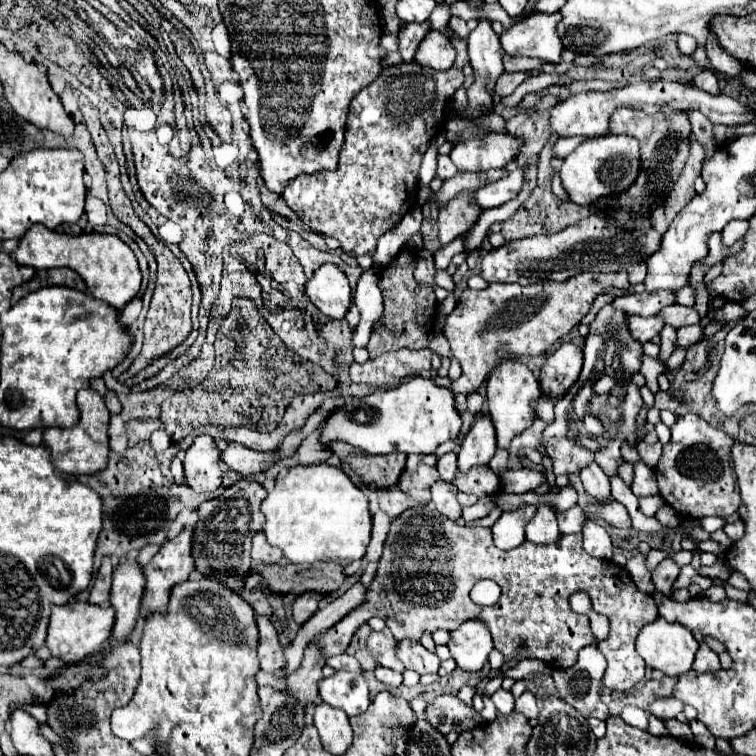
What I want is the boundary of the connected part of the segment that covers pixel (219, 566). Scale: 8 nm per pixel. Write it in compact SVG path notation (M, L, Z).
M242 478L234 486L226 488L220 498L208 500L198 506L198 522L192 536L192 558L196 572L200 572L204 578L222 582L236 592L242 590L252 570L252 538L264 526L264 514L260 512L260 504L264 498L266 490L262 488L262 484Z

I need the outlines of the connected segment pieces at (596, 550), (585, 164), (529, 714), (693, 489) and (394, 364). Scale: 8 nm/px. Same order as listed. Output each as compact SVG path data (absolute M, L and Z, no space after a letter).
M586 520L582 536L584 536L584 550L590 556L600 560L612 560L612 542L602 526L598 526L594 520Z
M606 134L582 142L570 156L566 156L560 166L560 178L572 202L580 206L590 206L598 198L628 190L634 184L638 170L640 170L638 140L626 134L618 134L618 136Z
M526 690L526 692L516 700L516 708L514 708L514 710L526 714L526 718L536 718L538 712L540 712L540 706L538 706L536 696L534 696L530 690Z
M680 416L672 426L672 440L664 446L664 454L656 466L658 488L664 502L684 518L694 520L704 516L730 516L738 512L740 494L730 456L732 446L734 440L726 432L708 426L708 422L700 416Z
M402 348L398 352L386 352L364 364L354 362L350 366L350 378L352 382L362 382L370 386L394 386L405 377L429 371L431 357L432 351L428 348Z

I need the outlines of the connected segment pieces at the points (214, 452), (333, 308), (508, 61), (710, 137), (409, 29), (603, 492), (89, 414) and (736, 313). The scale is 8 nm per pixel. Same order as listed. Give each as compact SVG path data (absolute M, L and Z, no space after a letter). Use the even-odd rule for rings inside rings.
M196 436L184 458L186 480L194 492L212 492L222 486L220 454L222 450L212 436Z
M324 264L314 272L306 284L306 294L322 314L334 320L344 318L352 302L348 278L334 264Z
M504 56L504 70L506 72L524 72L524 70L534 70L538 68L542 62L536 58L512 58L512 56Z
M696 110L686 112L686 114L688 114L688 120L692 124L692 134L706 146L706 156L712 156L716 152L716 148L718 148L718 144L714 140L714 134L712 134L712 122L704 114L700 114Z
M425 21L424 24L408 24L404 32L400 32L400 54L404 60L414 60L418 44L424 40L424 36L430 32L430 24Z
M590 464L588 468L584 468L580 472L582 484L586 494L590 494L596 502L612 502L612 494L610 494L610 478L602 472L602 468L598 464Z
M92 388L78 392L78 408L80 408L80 422L74 428L46 428L44 442L52 452L52 462L58 472L80 476L80 474L96 474L106 468L108 464L108 422L110 412L104 404L104 398L94 392Z
M726 302L724 308L716 310L712 320L724 320L724 322L732 322L732 320L740 320L746 316L746 310L742 308L742 304L736 304L736 302Z

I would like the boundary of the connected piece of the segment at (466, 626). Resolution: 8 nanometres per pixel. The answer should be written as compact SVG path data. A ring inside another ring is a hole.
M480 618L462 622L454 632L450 632L446 646L450 648L450 654L456 660L458 668L466 672L478 672L494 648L492 636Z

